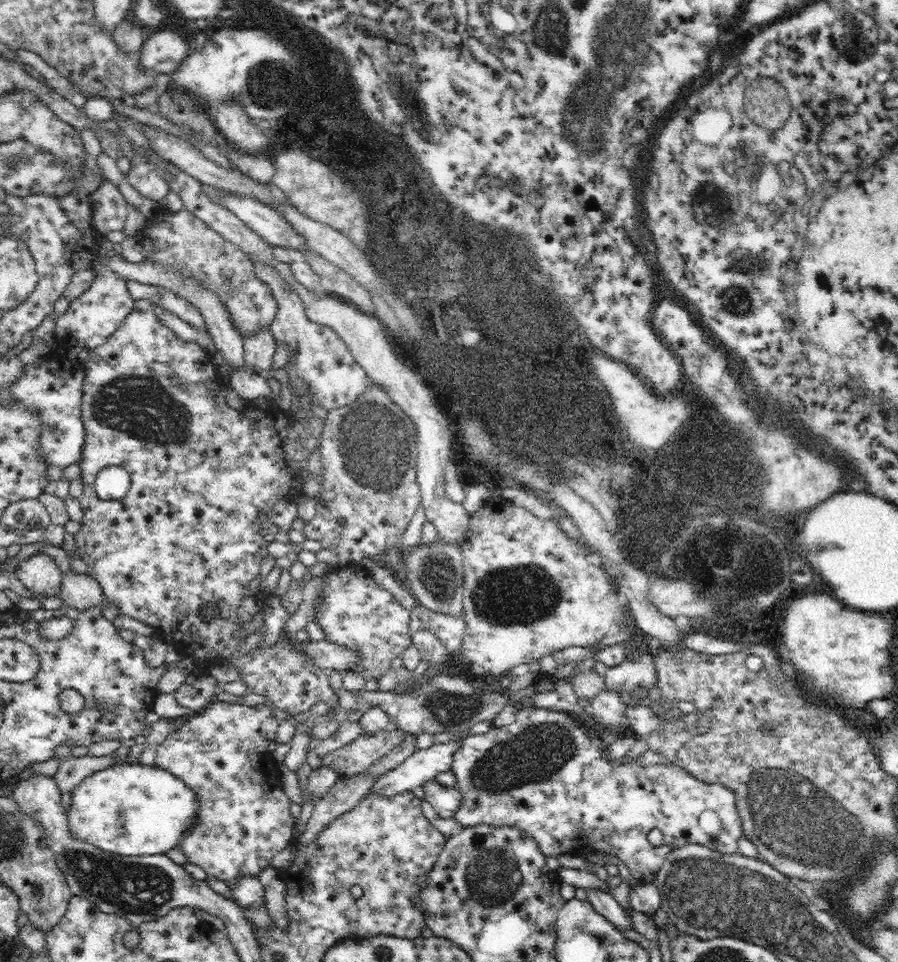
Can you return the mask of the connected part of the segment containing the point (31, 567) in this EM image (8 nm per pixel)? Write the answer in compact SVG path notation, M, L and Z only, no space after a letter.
M44 551L20 561L15 569L22 585L38 599L58 597L62 586L62 571Z

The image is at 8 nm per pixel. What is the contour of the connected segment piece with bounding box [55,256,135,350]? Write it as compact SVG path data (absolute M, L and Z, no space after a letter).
M100 256L94 264L96 276L90 288L76 300L71 300L68 310L55 319L55 338L72 346L82 346L85 350L103 345L133 311L135 302L127 289L126 279L110 270L104 257Z

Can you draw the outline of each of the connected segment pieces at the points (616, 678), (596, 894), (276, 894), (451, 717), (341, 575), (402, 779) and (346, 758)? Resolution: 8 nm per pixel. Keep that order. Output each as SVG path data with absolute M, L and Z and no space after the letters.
M642 650L628 656L619 665L612 668L606 667L604 672L605 688L608 690L615 690L628 694L636 688L636 686L643 686L643 688L652 688L656 684L656 669L655 663L652 665L654 657L648 654L647 651Z
M587 888L588 901L596 911L599 911L612 924L615 924L621 931L630 935L634 934L632 926L631 915L627 914L625 908L620 906L612 891L594 888Z
M270 865L258 877L259 881L263 884L265 907L268 909L270 918L280 930L288 928L288 917L286 917L286 886L280 880L279 870Z
M443 673L432 675L432 678L426 679L410 693L403 690L350 691L342 687L337 694L339 704L346 713L358 710L363 715L367 708L372 706L379 708L388 715L392 725L398 726L398 729L412 736L422 733L433 736L443 732L454 736L456 733L470 730L478 722L493 720L510 702L506 690L476 686L474 679L464 679L458 675Z
M359 565L331 570L324 577L320 608L316 622L328 642L335 642L358 653L360 661L353 670L365 678L379 679L391 668L392 661L402 657L411 646L411 612L404 609L388 590L374 581L370 570Z
M451 739L446 743L434 743L427 749L417 749L400 766L380 775L374 781L371 792L402 794L434 780L441 772L451 770L452 756L459 746L460 742Z
M388 732L358 736L354 741L338 747L321 758L322 766L327 766L340 778L364 773L365 770L380 758L386 756L392 748L386 744Z

